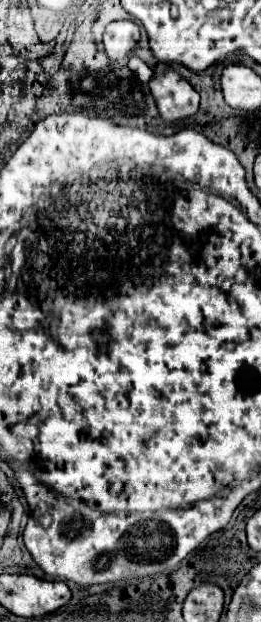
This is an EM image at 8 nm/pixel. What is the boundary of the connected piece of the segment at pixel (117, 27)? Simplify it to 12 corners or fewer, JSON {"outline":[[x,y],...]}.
{"outline":[[112,21],[104,31],[110,61],[126,59],[140,39],[134,21]]}

